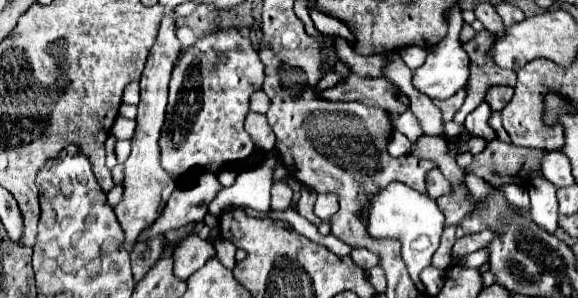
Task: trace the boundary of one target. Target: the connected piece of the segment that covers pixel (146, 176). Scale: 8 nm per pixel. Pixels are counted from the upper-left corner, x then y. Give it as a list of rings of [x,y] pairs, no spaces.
[[[164,17],[160,25],[158,39],[154,47],[150,49],[150,57],[146,61],[146,69],[140,79],[140,105],[138,105],[138,117],[136,117],[136,131],[132,137],[132,153],[128,161],[124,163],[124,195],[122,201],[116,205],[114,213],[126,233],[128,241],[136,241],[138,233],[144,231],[154,223],[154,219],[162,213],[166,207],[170,195],[176,189],[174,179],[162,169],[160,165],[160,153],[158,153],[158,137],[164,125],[164,111],[168,101],[168,83],[170,73],[174,67],[174,61],[180,55],[180,41],[174,33],[174,17]]]

